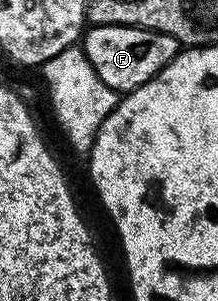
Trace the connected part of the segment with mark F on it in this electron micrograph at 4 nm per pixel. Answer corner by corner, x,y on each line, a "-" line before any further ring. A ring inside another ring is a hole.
94,25
86,28
81,39
81,46
89,65
113,89
116,93
126,93
145,85
173,57
179,54
181,45
173,37
165,33
150,31
148,27
122,27
121,25
105,25
97,27

